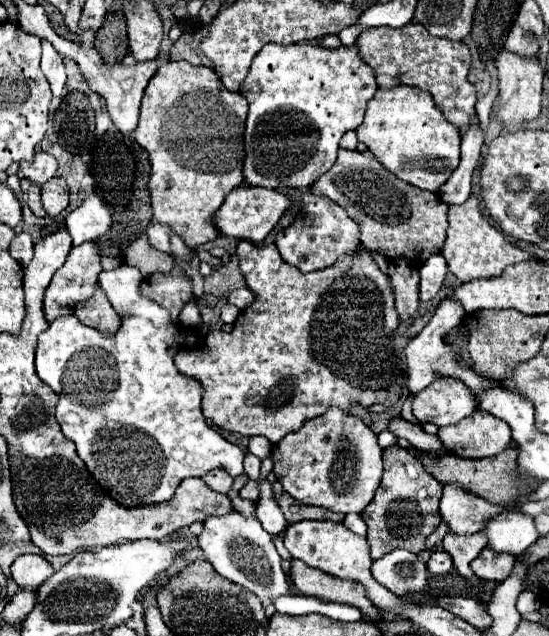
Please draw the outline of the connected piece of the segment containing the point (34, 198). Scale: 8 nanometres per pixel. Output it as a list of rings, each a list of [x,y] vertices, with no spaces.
[[[26,178],[20,180],[20,186],[22,186],[22,194],[24,194],[24,200],[28,202],[30,210],[36,216],[46,216],[46,212],[42,208],[42,202],[40,202],[40,186],[34,186],[34,182],[30,182]]]

